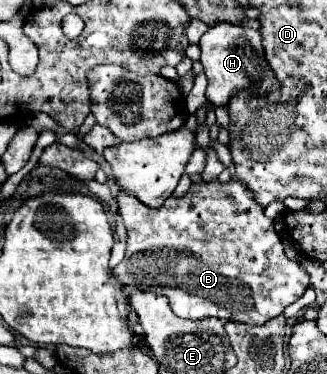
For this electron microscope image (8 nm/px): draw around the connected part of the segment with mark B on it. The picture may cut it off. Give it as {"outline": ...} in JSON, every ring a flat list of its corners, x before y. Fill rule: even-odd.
{"outline":[[202,183,192,185,184,197,168,197,162,207,150,209,134,195,120,191,120,215,128,229,126,257,112,269,122,285,152,291,170,299,170,307,178,317,204,319,220,317,242,323,266,323,278,317,286,305,294,303,310,287,310,275,298,261,292,261,282,251,282,241,274,223,264,215,264,209,254,203,254,197,242,183]]}

